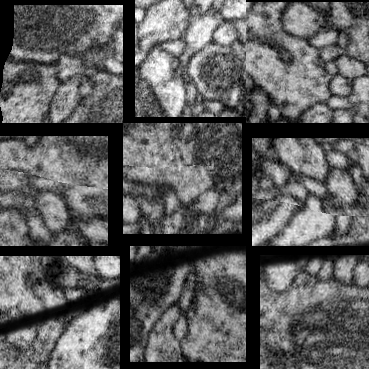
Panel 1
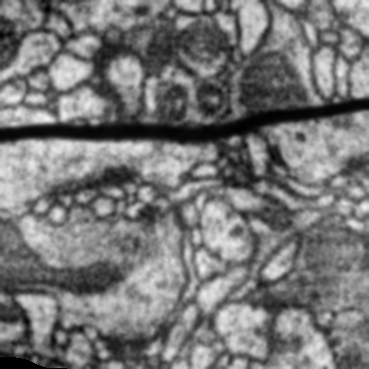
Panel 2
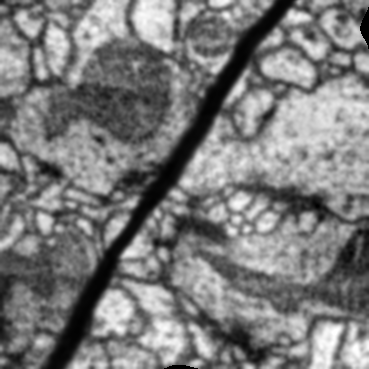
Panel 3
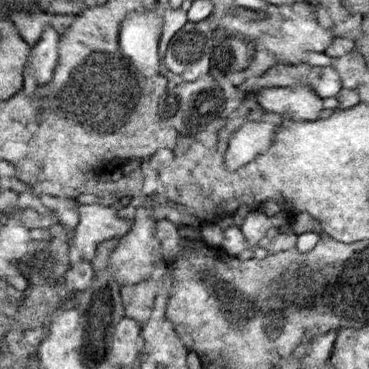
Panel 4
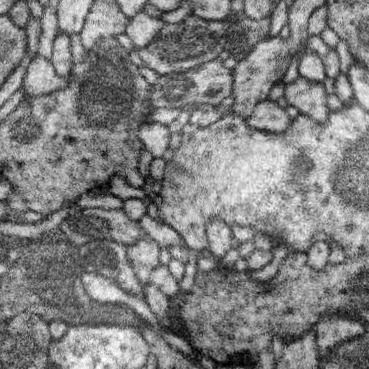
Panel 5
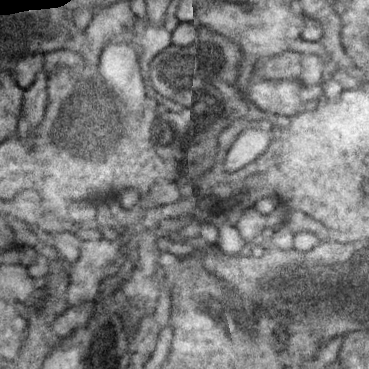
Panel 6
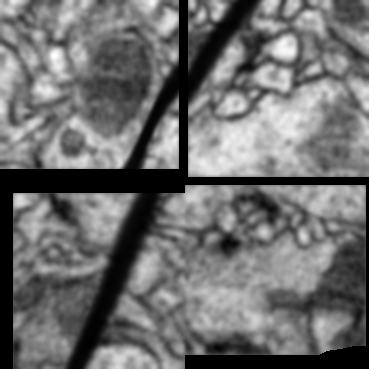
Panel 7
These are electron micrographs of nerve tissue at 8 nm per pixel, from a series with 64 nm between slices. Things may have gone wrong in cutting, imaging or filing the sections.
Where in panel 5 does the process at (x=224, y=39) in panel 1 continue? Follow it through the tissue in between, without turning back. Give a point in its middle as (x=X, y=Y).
(x=211, y=6)

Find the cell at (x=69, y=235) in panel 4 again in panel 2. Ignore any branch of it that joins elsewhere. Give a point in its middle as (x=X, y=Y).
(x=278, y=264)

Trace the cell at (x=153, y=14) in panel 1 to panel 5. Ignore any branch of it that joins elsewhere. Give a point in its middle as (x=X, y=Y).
(x=52, y=149)

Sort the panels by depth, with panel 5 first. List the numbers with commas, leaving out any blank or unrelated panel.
5, 7, 2, 3, 4, 6, 1

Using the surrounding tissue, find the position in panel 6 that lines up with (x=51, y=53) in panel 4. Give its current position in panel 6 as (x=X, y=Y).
(x=42, y=93)

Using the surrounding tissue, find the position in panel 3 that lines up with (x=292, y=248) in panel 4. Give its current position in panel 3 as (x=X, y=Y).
(x=290, y=226)

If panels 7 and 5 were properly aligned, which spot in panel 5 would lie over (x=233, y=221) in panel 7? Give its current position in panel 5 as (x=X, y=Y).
(x=227, y=247)

